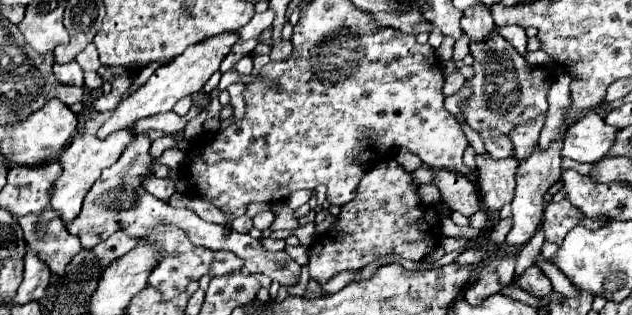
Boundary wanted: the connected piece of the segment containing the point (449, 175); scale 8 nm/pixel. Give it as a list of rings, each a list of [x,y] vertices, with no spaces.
[[[439,170],[435,174],[435,180],[437,180],[437,186],[443,194],[445,204],[451,210],[471,216],[481,208],[477,186],[467,176],[457,174],[457,172],[449,172],[449,170]]]

